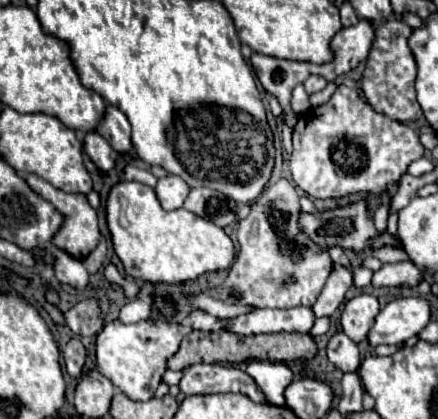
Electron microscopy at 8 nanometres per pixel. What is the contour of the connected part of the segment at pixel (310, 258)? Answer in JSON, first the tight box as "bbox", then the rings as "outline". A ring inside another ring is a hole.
{"bbox":[223,178,333,310],"outline":[[[285,178],[275,182],[273,186],[267,186],[263,194],[251,204],[249,216],[243,218],[237,228],[239,256],[223,284],[223,302],[283,310],[315,304],[327,276],[331,274],[333,262],[327,250],[317,248],[313,240],[297,228],[299,212],[299,192]],[[233,290],[241,294],[239,300],[233,298]]]}

